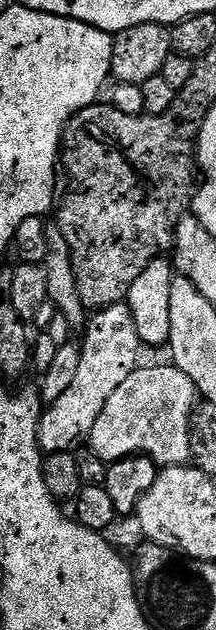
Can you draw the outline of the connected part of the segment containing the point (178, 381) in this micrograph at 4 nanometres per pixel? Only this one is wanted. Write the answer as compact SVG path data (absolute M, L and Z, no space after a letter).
M166 363L166 365L149 365L146 369L138 367L116 388L115 393L103 407L88 437L88 448L107 463L121 461L124 457L151 455L153 462L159 467L186 464L193 451L193 422L198 404L199 394L196 387L176 365Z

